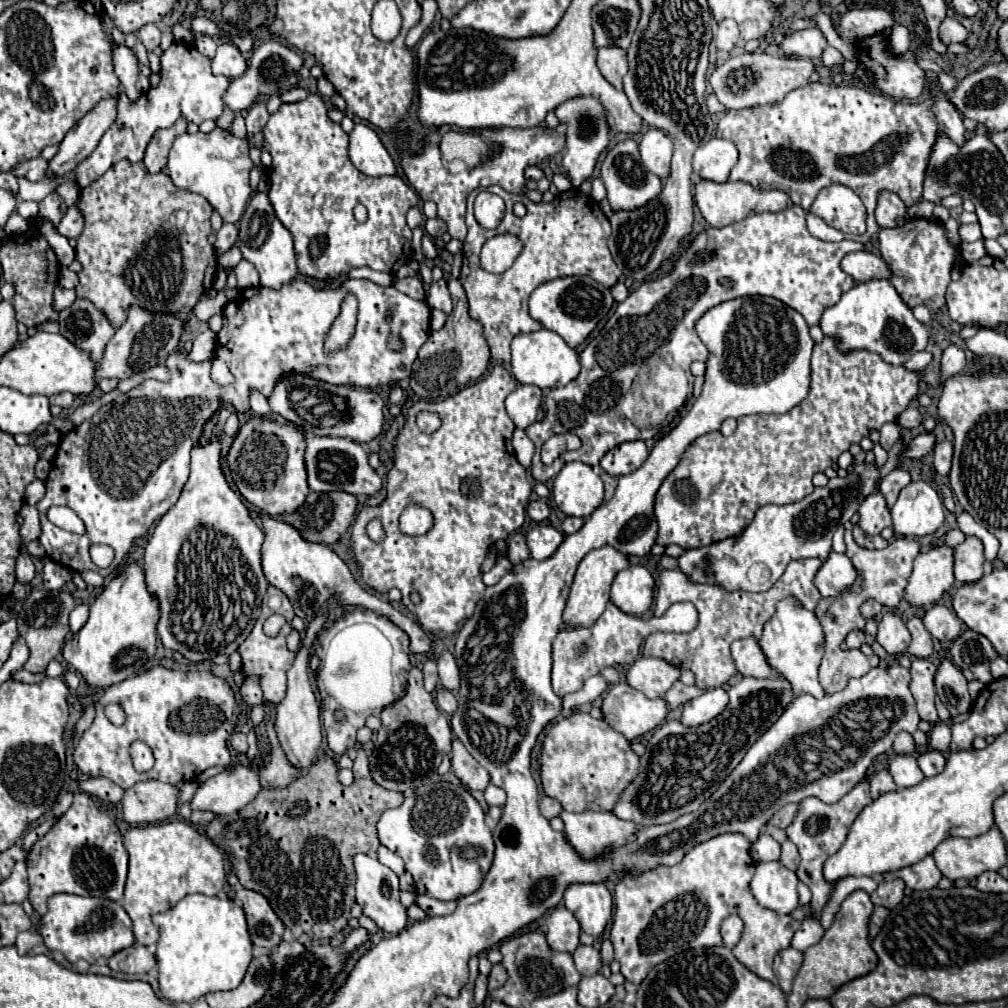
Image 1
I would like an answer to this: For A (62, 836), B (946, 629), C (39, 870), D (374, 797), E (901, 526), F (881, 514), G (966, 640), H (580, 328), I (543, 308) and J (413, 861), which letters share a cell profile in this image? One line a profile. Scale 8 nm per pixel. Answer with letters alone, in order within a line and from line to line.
A C
B
D
E
F
G
H I
J

